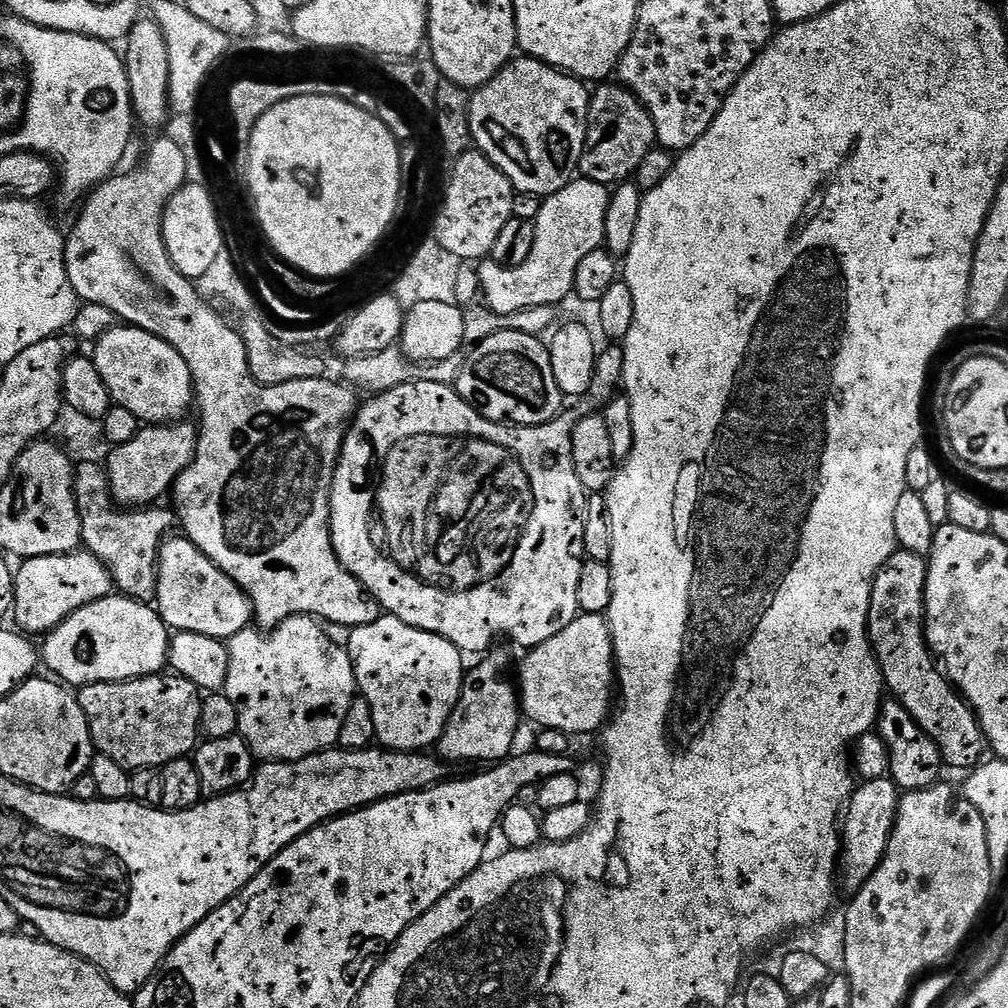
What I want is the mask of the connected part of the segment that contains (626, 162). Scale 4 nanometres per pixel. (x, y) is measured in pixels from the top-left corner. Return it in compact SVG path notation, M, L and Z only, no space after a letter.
M623 86L600 88L594 92L594 108L604 116L612 116L590 132L591 143L587 145L580 160L579 175L585 180L615 186L631 181L635 172L639 173L647 158L658 144L658 125L652 113L634 93Z

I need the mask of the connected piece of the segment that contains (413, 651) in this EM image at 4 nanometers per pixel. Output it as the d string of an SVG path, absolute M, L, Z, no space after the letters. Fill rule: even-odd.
M381 614L374 622L358 626L347 633L348 657L354 666L359 695L374 714L376 740L393 752L418 752L428 750L439 741L448 719L456 709L466 675L465 657L449 640L433 632L406 626L398 618Z

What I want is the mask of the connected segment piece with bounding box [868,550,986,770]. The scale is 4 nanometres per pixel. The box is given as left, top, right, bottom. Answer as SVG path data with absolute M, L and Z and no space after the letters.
M898 550L878 570L872 583L868 611L868 641L884 675L887 691L922 726L938 746L949 769L971 770L986 756L986 741L978 718L938 667L924 636L924 587L928 561Z

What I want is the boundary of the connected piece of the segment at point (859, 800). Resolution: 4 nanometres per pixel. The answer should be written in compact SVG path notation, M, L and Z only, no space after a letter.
M881 778L864 780L848 799L842 812L842 868L846 870L842 884L849 888L849 893L855 894L866 883L884 857L901 795L892 779Z

